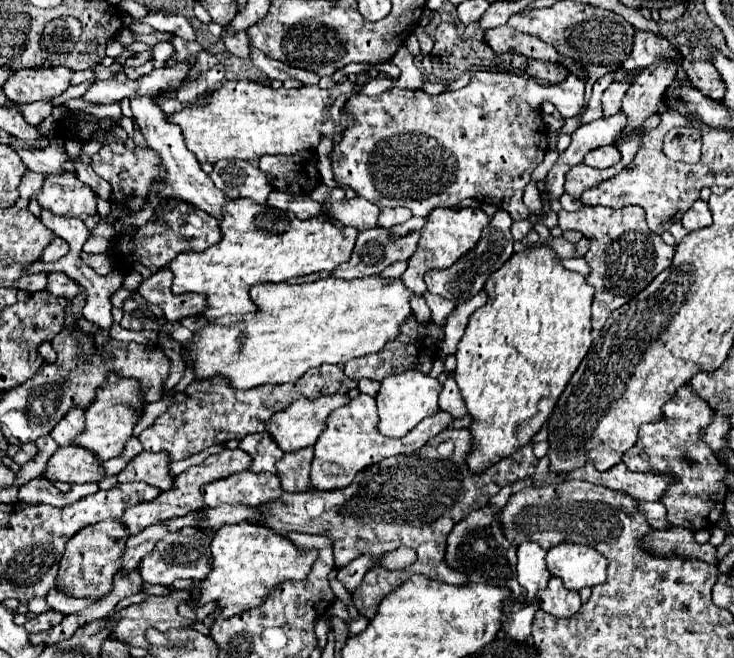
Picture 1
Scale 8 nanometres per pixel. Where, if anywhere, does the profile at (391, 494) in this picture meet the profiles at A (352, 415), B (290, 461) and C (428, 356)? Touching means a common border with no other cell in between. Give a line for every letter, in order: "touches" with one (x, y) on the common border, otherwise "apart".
A: touches (368, 467)
B: touches (298, 491)
C: apart

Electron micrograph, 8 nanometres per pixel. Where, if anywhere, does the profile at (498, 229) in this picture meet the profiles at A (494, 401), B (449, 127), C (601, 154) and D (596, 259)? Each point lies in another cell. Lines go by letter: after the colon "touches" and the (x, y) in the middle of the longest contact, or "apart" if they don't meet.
A: touches (496, 269)
B: touches (508, 212)
C: apart
D: apart

